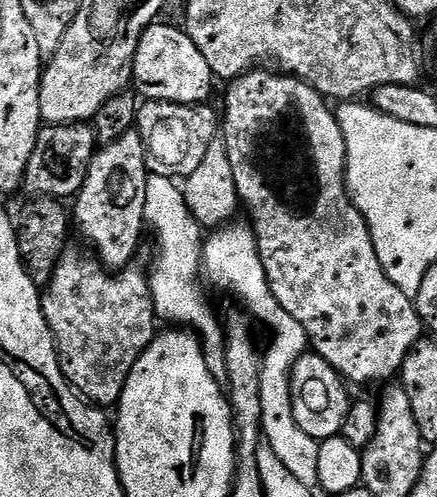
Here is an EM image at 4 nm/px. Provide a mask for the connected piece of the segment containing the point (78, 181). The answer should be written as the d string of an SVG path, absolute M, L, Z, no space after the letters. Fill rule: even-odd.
M83 123L57 124L41 127L36 136L36 145L30 154L30 162L24 171L23 187L33 188L40 198L51 198L61 202L75 197L84 184L84 176L88 173L88 163L94 155L94 144L91 139L84 140Z

